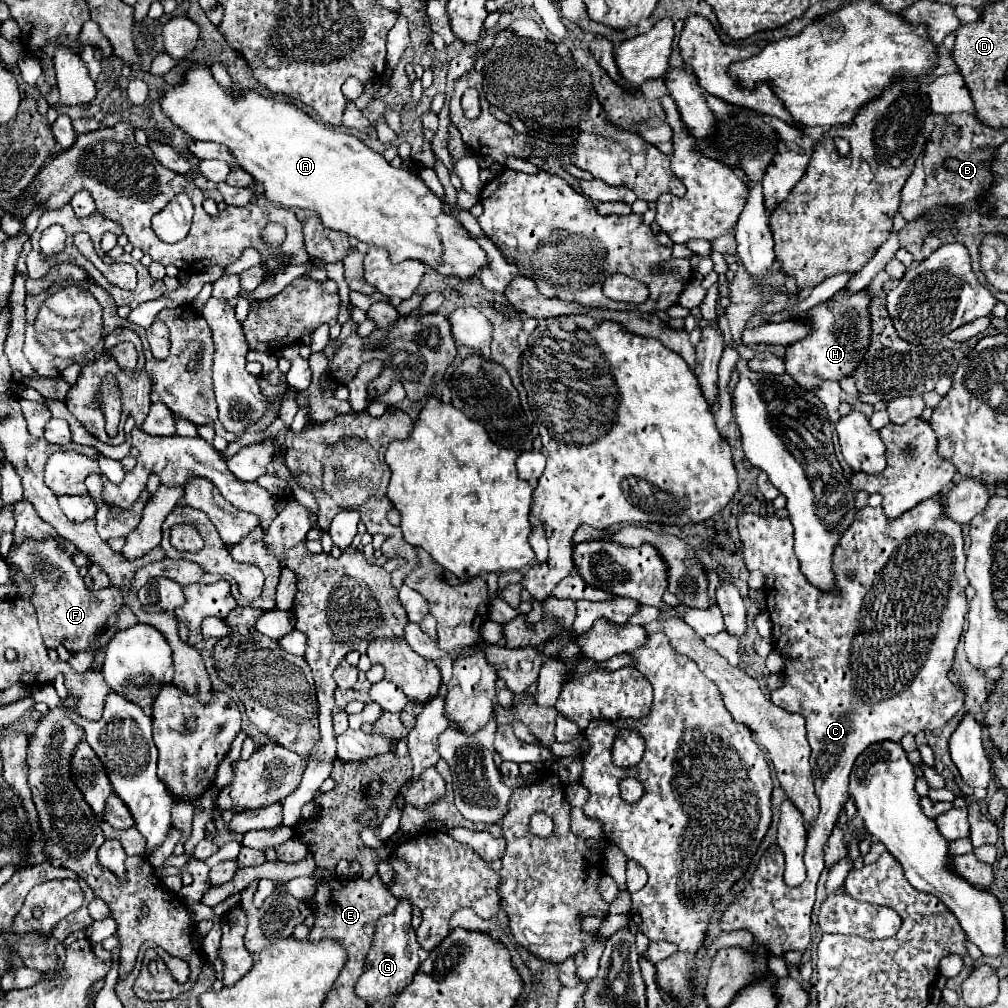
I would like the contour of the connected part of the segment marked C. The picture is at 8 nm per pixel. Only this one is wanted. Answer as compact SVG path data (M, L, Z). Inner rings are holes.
M934 498L934 500L924 500L922 504L918 504L918 508L912 508L910 512L904 512L902 516L898 516L898 520L890 520L884 512L882 512L882 508L878 506L878 508L870 508L870 506L866 506L866 508L862 508L862 510L858 510L856 512L856 516L854 516L854 522L852 522L852 526L842 534L842 538L840 538L840 542L838 542L838 546L834 548L834 560L832 560L832 570L834 570L834 586L838 586L840 588L840 592L822 592L820 588L816 588L816 586L812 586L808 580L806 580L806 576L800 572L800 562L798 562L798 558L796 558L796 554L794 554L794 530L792 530L792 524L790 524L790 518L776 518L776 516L760 516L760 514L752 514L752 512L748 512L748 514L742 514L740 518L738 518L738 534L740 534L740 552L742 552L742 560L744 560L744 564L746 564L746 568L748 570L758 570L758 572L762 572L764 576L766 576L766 584L764 584L764 594L766 594L766 608L768 608L768 614L770 614L770 620L772 620L772 648L776 650L776 652L780 652L782 656L786 656L786 664L784 664L784 670L782 670L782 676L784 676L784 684L778 688L778 690L772 690L770 692L770 700L772 700L772 704L776 704L776 706L780 706L782 710L786 710L786 712L792 712L792 714L802 714L804 718L806 718L806 730L808 730L808 742L810 742L810 746L812 746L812 756L810 756L810 764L812 764L812 776L814 776L814 786L816 786L816 796L820 798L820 814L818 814L818 818L816 818L816 822L812 824L812 828L808 830L808 844L806 844L806 854L804 854L804 864L806 864L806 870L808 870L808 876L806 876L806 880L800 884L800 886L796 886L796 888L788 888L786 884L784 884L784 880L782 880L782 872L784 872L784 856L782 856L782 852L780 852L780 848L778 846L770 846L770 850L768 850L768 856L766 858L762 858L760 860L760 864L758 864L758 870L752 874L752 880L750 880L750 884L744 888L744 892L742 892L742 896L734 902L734 904L730 904L730 908L728 908L728 912L724 912L724 916L722 916L722 930L724 932L732 932L732 930L742 930L742 928L746 928L746 930L750 930L752 934L754 934L754 946L752 946L752 950L758 946L758 944L764 944L766 948L768 948L768 952L772 952L772 954L784 954L784 952L788 952L788 950L800 950L800 952L804 952L806 950L806 946L808 946L808 942L811 940L811 914L812 914L812 906L814 906L814 894L816 894L816 882L818 882L818 878L820 878L820 872L824 870L824 860L822 860L822 856L824 856L824 844L828 842L828 836L832 834L832 830L834 830L834 824L836 824L836 820L838 820L838 814L842 812L842 808L844 808L844 804L846 804L846 800L848 800L848 776L850 776L850 770L852 770L852 766L854 766L854 760L870 746L870 744L874 744L874 742L884 742L884 740L892 740L892 742L900 742L902 740L902 736L906 736L906 734L918 734L918 732L930 732L930 730L936 730L936 728L940 728L940 726L944 726L962 706L964 706L964 692L958 688L958 686L954 686L952 682L950 682L950 678L948 678L948 674L950 674L950 670L952 670L952 660L954 660L954 650L956 650L956 646L958 646L958 638L960 638L960 634L962 634L962 630L964 630L964 624L966 624L966 610L968 610L968 606L966 606L966 596L964 596L964 588L968 586L968 578L966 578L966 574L964 574L964 562L966 562L966 554L964 554L964 540L962 540L962 530L960 530L960 524L954 524L950 518L946 518L946 516L942 516L942 508L940 508L940 504L938 504L938 500ZM848 572L854 572L854 578L852 580L848 580Z

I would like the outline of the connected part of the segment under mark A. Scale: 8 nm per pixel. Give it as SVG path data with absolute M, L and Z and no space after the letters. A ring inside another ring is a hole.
M194 64L188 70L188 76L182 86L174 86L164 92L164 96L160 98L160 106L162 112L174 124L180 124L180 128L184 128L194 140L208 140L228 146L236 156L240 168L252 174L252 178L264 188L268 200L280 204L282 208L296 206L316 212L326 228L354 236L360 242L386 248L394 264L404 260L420 260L442 276L456 276L462 280L472 280L480 276L482 268L490 264L482 246L452 214L444 210L442 198L436 196L420 180L420 176L404 168L392 168L382 154L370 150L356 136L332 130L312 120L294 104L268 100L252 90L244 92L236 100L218 86L206 66Z

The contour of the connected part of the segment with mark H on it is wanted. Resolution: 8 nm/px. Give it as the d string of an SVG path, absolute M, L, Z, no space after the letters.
M844 292L834 294L830 300L814 306L812 310L800 314L800 318L808 318L814 326L812 334L800 342L794 342L786 348L784 364L786 374L790 374L802 388L816 388L822 380L840 380L846 374L852 374L866 352L868 334L870 334L870 316L866 312L866 304L870 298L864 292L846 296Z

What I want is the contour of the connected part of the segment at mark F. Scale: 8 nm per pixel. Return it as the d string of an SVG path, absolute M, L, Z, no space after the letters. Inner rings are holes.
M26 540L26 544L10 550L6 562L16 564L18 572L22 572L34 584L34 590L36 590L34 608L38 614L38 624L42 630L44 644L48 648L64 646L72 654L80 650L88 650L88 644L90 644L90 638L94 638L94 632L98 632L102 624L110 624L116 618L120 606L124 604L122 594L116 588L88 590L70 554L62 552L58 544L50 540L38 542L38 544L32 544L32 540Z

